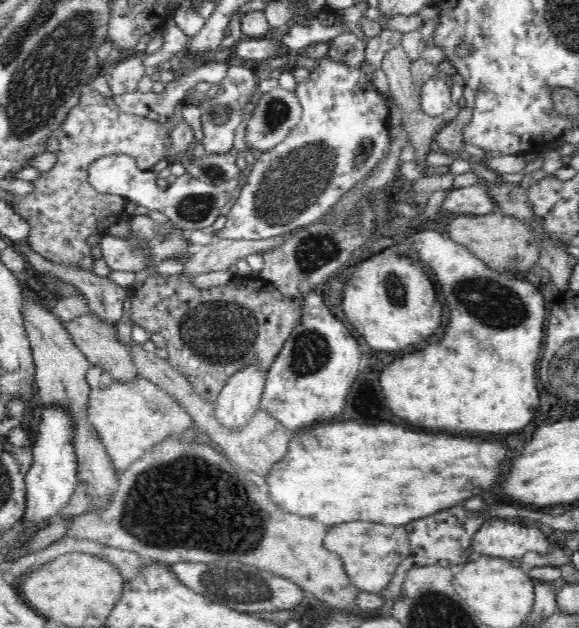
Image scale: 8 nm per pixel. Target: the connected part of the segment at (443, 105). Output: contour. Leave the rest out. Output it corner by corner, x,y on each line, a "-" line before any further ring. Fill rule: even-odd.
432,76
420,87
421,108
430,117
438,118
452,105
451,87
438,76

